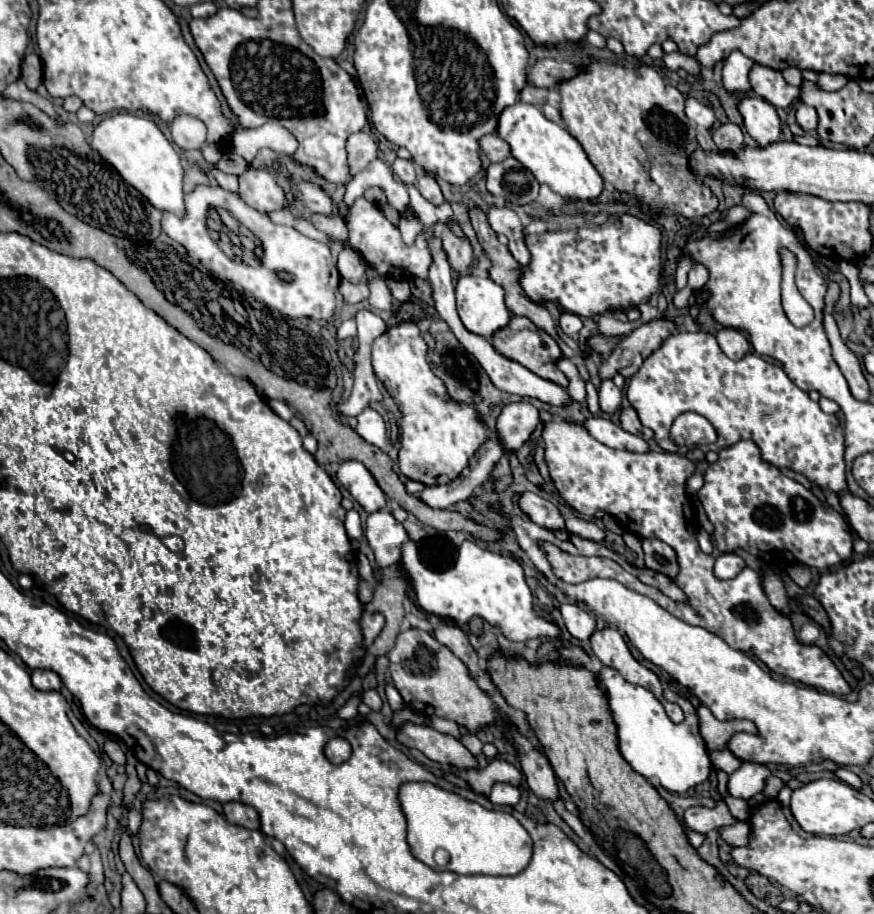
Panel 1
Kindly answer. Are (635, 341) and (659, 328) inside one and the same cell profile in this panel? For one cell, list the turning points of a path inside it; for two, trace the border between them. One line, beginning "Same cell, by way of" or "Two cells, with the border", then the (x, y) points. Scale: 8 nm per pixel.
Same cell, by way of (646, 346)

